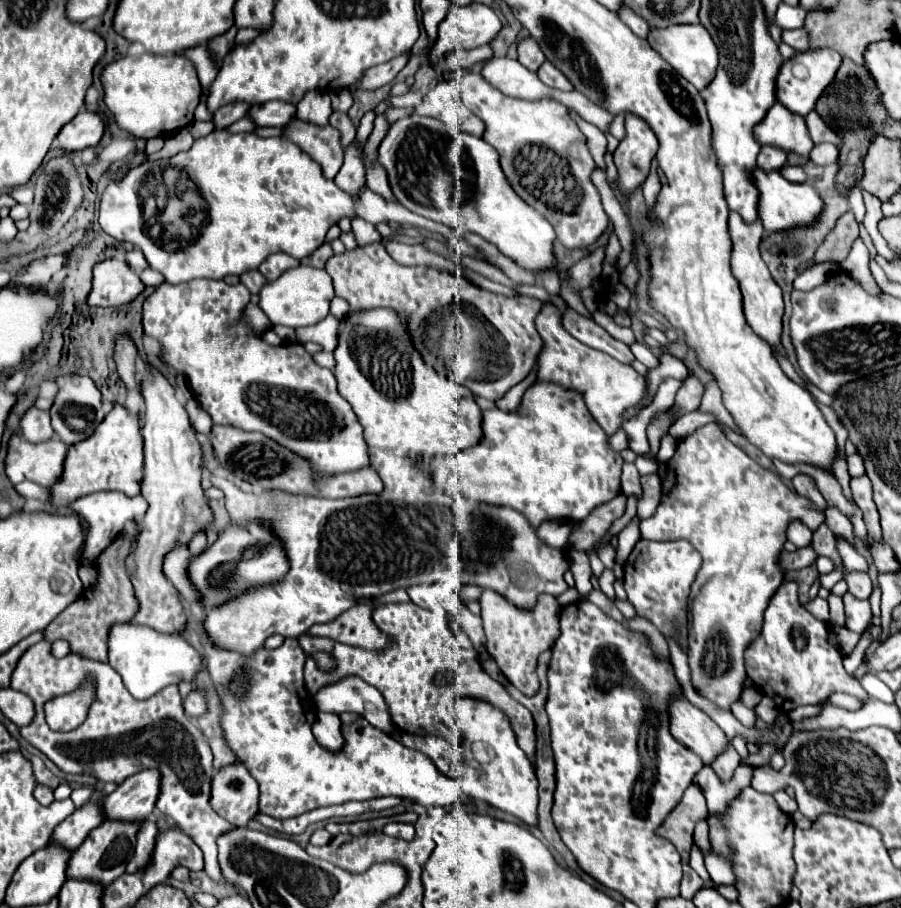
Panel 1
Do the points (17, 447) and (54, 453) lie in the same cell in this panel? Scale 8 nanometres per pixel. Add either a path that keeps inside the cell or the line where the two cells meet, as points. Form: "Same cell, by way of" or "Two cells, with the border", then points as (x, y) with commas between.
Same cell, by way of (36, 455)

